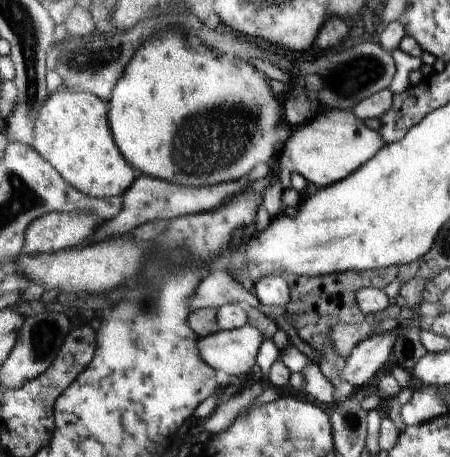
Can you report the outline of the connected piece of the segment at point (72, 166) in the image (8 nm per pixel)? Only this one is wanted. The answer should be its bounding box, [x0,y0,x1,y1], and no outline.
[32,88,137,199]

